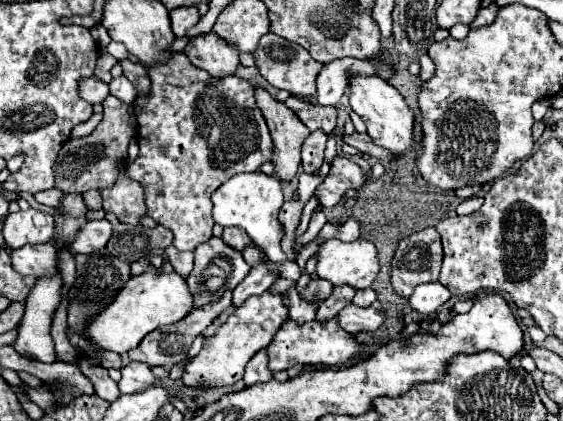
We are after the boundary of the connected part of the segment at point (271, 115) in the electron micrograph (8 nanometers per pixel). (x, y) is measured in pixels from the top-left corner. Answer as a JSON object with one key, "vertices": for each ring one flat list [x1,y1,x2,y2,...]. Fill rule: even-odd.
{"vertices":[[255,88,255,100,275,142,275,176,281,180,291,180,297,174,297,166,301,162,299,150,303,140,309,136,309,130,303,122,299,122,299,118,295,118,293,110,289,110,285,102,279,102,265,88]]}

